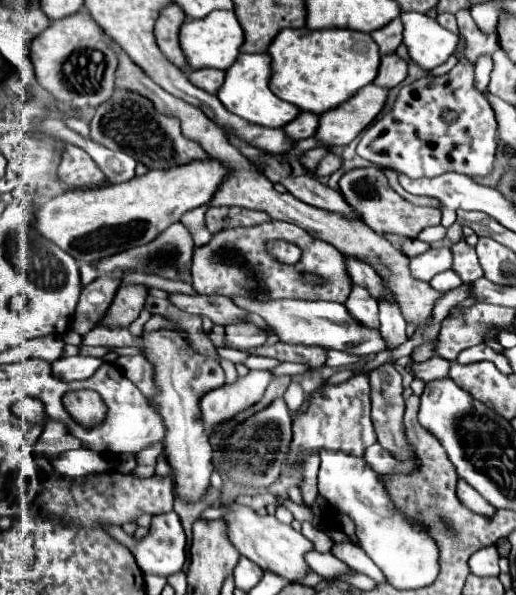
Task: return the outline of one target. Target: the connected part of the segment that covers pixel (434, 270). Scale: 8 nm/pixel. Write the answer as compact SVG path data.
M431 248L425 254L413 256L409 262L409 270L413 278L429 282L435 274L445 272L451 268L451 250L449 248Z

